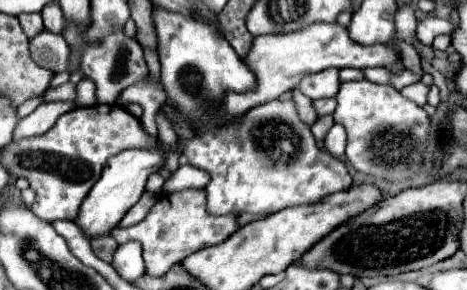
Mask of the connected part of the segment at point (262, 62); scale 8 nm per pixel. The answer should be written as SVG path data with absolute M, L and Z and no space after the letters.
M318 23L314 27L306 27L302 31L290 35L262 35L252 41L252 49L248 51L244 65L254 73L256 87L254 91L234 93L228 91L222 99L222 115L224 119L232 119L234 115L244 115L252 107L278 99L282 93L294 89L304 75L312 75L330 67L386 67L396 63L400 57L390 51L386 45L370 45L370 47L356 47L350 43L348 29L340 27L338 23Z

